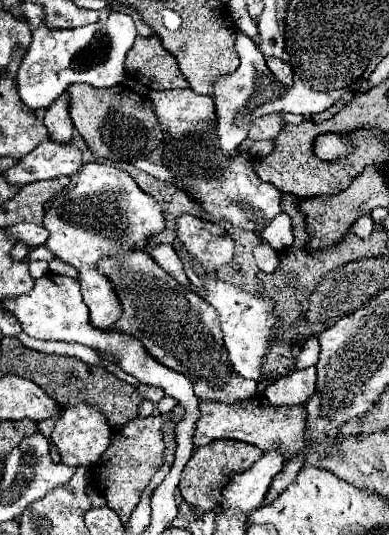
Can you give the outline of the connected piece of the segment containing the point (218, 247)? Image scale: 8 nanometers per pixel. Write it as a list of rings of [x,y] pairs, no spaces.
[[[194,216],[178,218],[178,238],[186,246],[186,250],[202,264],[206,274],[218,272],[224,264],[232,262],[234,242],[230,234],[220,226]]]

